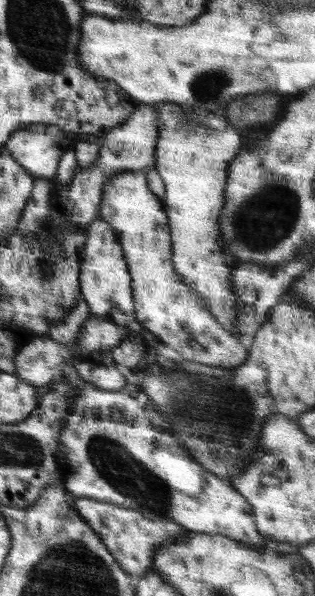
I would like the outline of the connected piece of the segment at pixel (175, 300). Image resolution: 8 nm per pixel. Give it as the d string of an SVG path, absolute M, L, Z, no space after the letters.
M146 171L121 172L104 184L99 202L101 220L112 226L123 248L131 276L138 322L170 346L185 362L211 369L244 364L249 340L234 336L208 312L197 291L184 284L171 261L172 241L162 200L148 189Z

